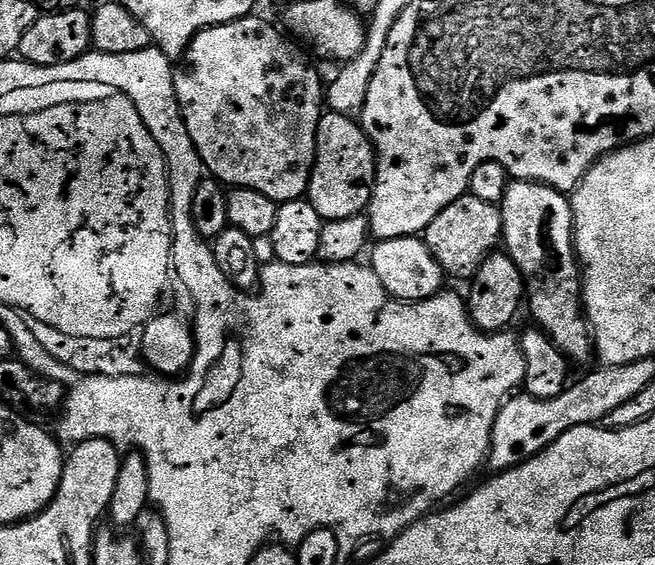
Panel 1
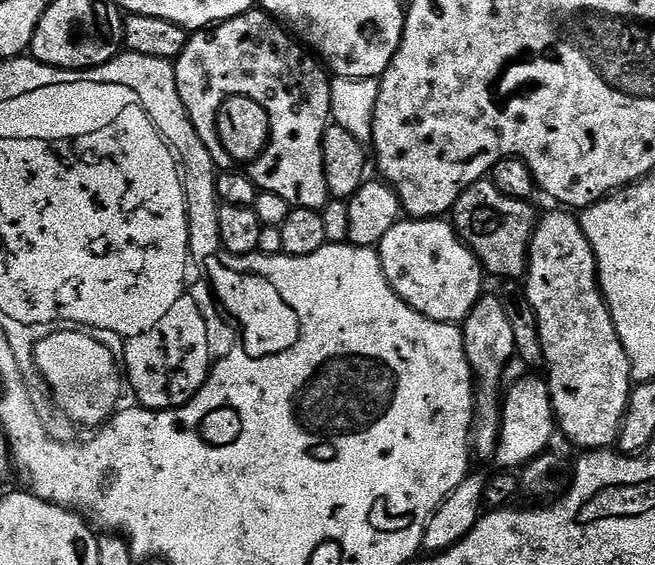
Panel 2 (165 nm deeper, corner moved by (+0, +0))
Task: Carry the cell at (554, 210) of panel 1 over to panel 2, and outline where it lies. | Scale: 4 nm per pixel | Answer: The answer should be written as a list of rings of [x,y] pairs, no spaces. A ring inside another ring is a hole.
[[[556,210],[539,217],[532,241],[528,247],[526,291],[530,306],[538,318],[538,330],[542,338],[544,364],[548,368],[546,387],[551,395],[552,411],[557,427],[582,450],[604,450],[619,441],[621,420],[625,416],[629,395],[632,393],[632,363],[618,338],[618,330],[604,296],[600,293],[600,281],[596,275],[596,255],[582,230],[579,219],[571,211]]]

